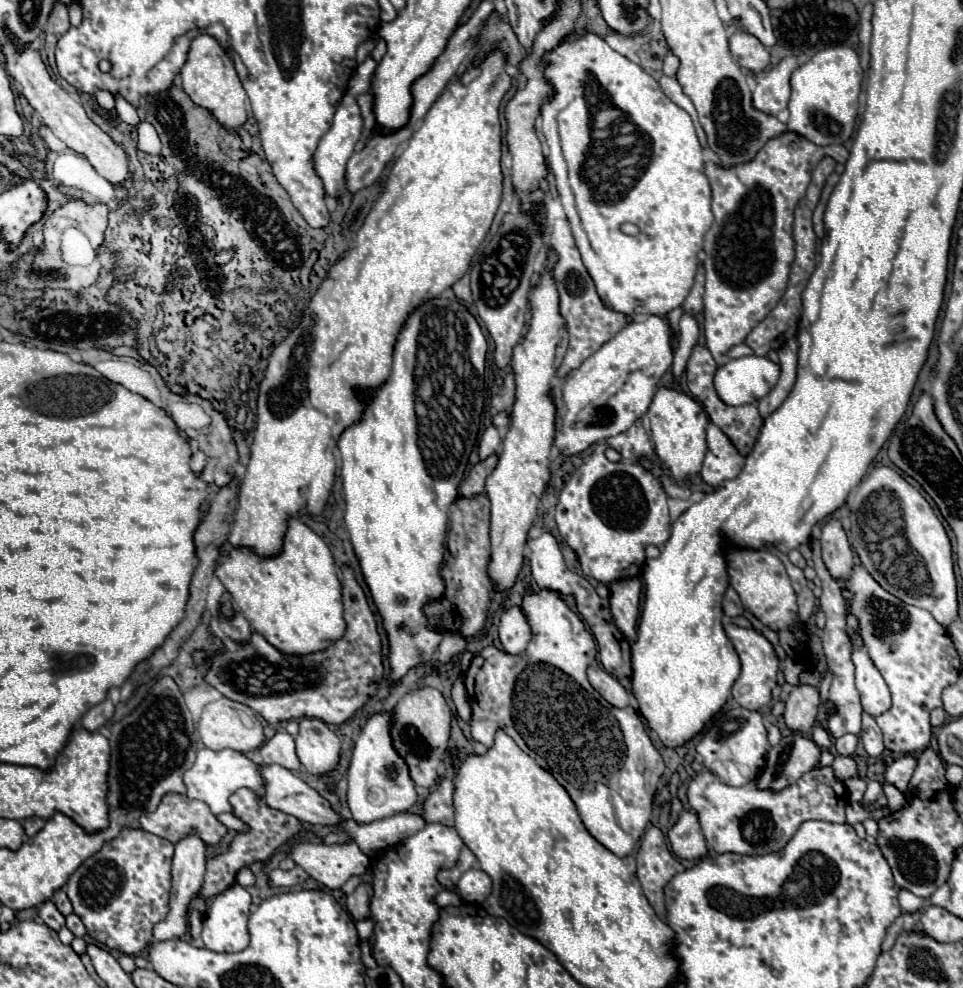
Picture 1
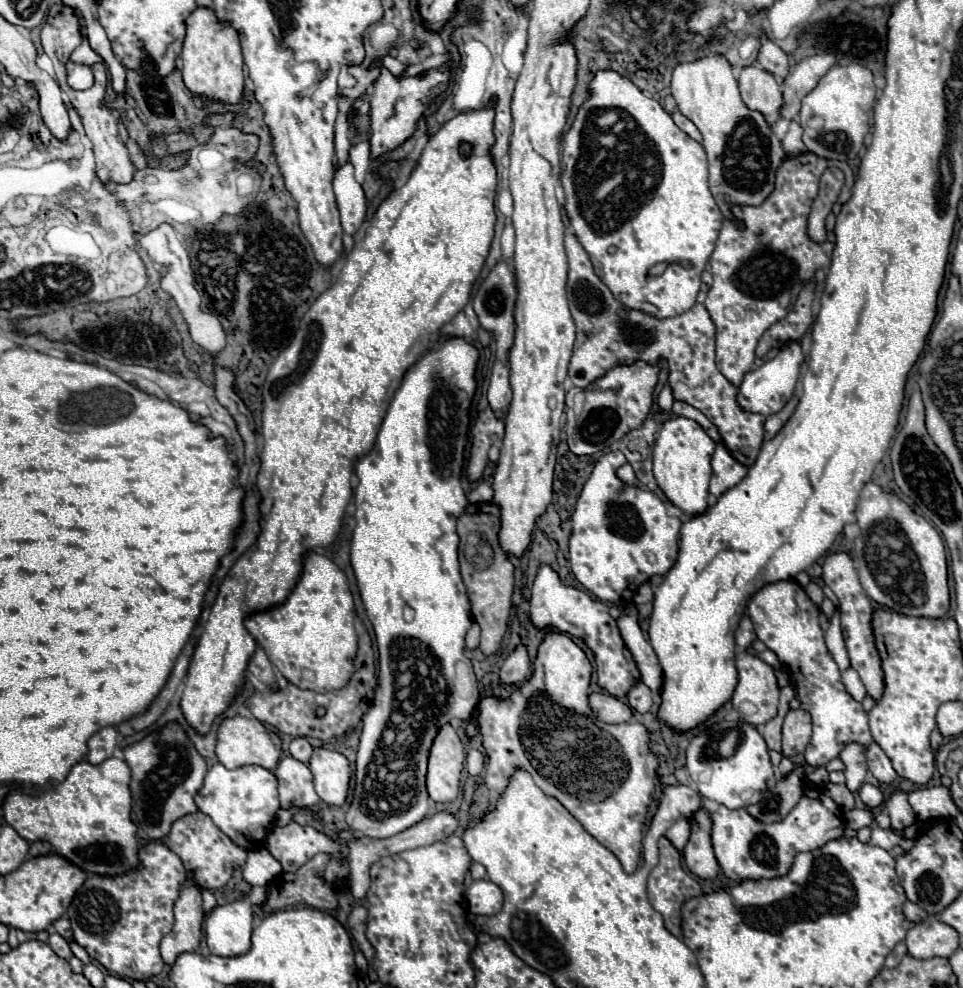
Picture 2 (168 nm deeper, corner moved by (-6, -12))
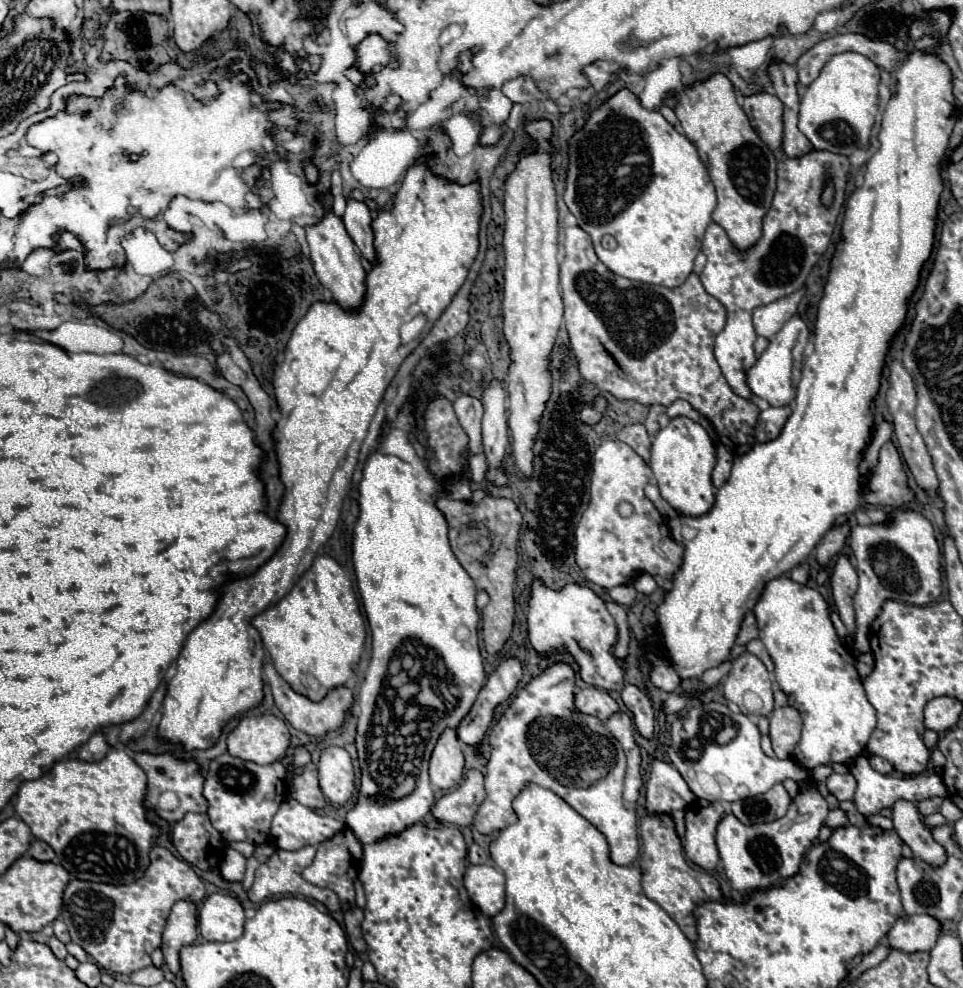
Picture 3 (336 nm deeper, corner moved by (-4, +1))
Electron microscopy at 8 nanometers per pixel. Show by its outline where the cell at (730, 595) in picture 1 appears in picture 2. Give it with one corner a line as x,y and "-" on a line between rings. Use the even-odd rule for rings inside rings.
744,616
740,626
738,626
738,630
736,630
736,644
742,646
742,648
748,648
754,640
756,640
756,634
754,634
752,622
750,622
748,616

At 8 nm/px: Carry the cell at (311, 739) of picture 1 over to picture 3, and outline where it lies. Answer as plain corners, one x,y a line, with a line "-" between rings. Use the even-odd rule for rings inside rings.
326,747
318,761
318,781
322,793
334,803
346,803
354,791
354,767
346,749

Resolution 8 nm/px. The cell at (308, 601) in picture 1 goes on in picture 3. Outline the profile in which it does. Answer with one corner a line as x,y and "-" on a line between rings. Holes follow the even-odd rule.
316,555
312,567
298,579
292,591
276,607
256,615
252,625
258,629
282,679
312,701
320,701
328,689
352,679
366,637
352,583
344,569
328,555

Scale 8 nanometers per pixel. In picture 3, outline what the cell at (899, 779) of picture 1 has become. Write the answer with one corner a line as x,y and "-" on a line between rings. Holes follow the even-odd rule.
898,799
892,805
892,821
894,821
896,833
912,849
914,857
934,867
944,863
944,849
932,839
930,829
924,827
914,803
906,799

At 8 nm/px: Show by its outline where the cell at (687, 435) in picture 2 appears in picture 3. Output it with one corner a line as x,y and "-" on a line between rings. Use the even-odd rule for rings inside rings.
674,417
654,435
650,467
658,481
662,497
680,515
704,515
714,503
714,487
710,473
716,465
716,449
706,429
688,417

